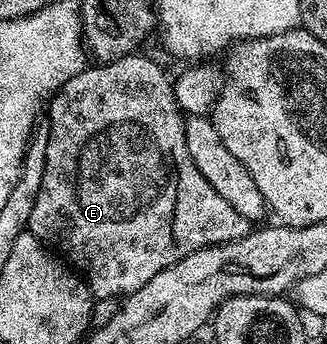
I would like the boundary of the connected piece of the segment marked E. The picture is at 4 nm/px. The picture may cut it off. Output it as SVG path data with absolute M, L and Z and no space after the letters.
M142 52L126 54L123 58L117 58L115 62L109 64L90 64L85 70L82 70L78 75L73 76L66 84L64 84L48 102L48 114L50 110L50 123L48 129L48 152L46 153L46 163L44 164L44 180L40 180L40 192L36 192L36 204L32 204L32 216L30 217L30 225L28 230L33 233L40 241L46 244L47 247L53 248L71 267L77 268L84 275L86 285L90 287L90 291L95 299L112 298L115 296L125 296L136 292L136 288L144 288L144 284L148 280L152 280L152 276L156 276L156 272L160 272L164 268L168 268L172 264L176 264L184 256L188 256L197 250L203 250L209 246L219 246L222 242L231 242L237 238L243 238L249 234L252 226L247 222L244 216L240 216L240 212L236 212L236 208L232 208L232 204L228 204L228 200L224 200L224 196L220 196L220 192L216 192L216 188L212 188L212 184L208 184L208 180L204 178L200 172L200 168L196 166L192 160L192 156L188 152L188 144L186 143L186 118L184 111L179 106L178 101L174 99L174 84L171 75L166 75L156 63L150 58L145 58Z

